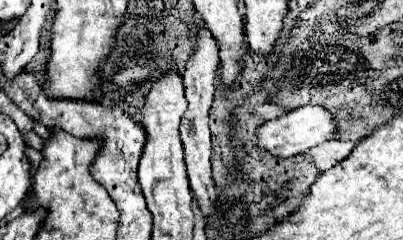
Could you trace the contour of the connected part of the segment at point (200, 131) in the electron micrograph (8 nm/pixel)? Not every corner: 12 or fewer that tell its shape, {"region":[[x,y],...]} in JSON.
{"region":[[198,26],[182,72],[188,110],[180,122],[186,168],[202,212],[216,202],[208,110],[218,44]]}

